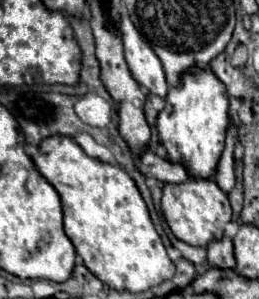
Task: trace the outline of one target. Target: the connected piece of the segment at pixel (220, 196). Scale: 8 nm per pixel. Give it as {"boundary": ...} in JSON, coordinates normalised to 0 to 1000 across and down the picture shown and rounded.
{"boundary":[[[730,599],[699,619],[637,619],[622,699],[668,786],[745,826],[799,826],[815,806],[846,806],[869,786],[869,753],[892,739],[892,686],[876,652],[830,605],[799,599]]]}

